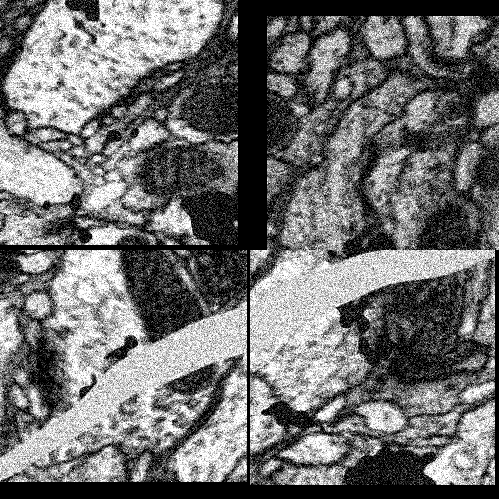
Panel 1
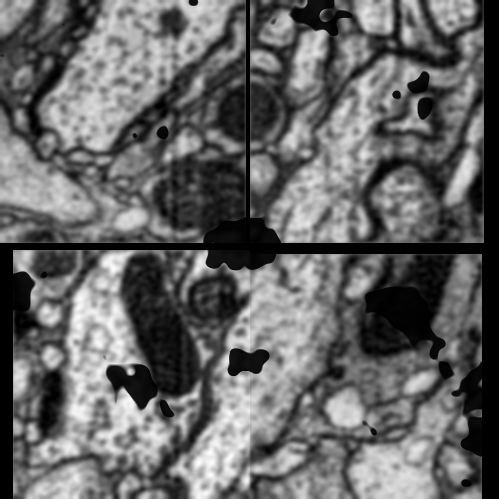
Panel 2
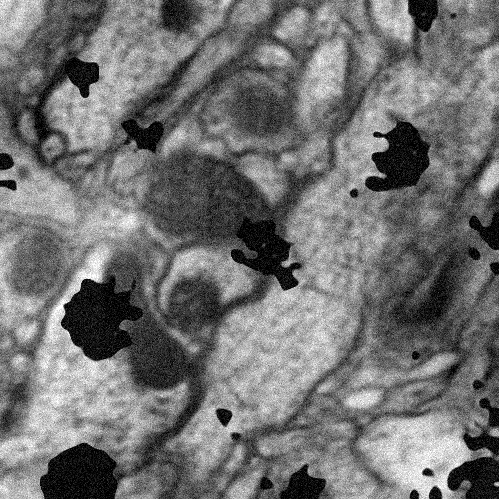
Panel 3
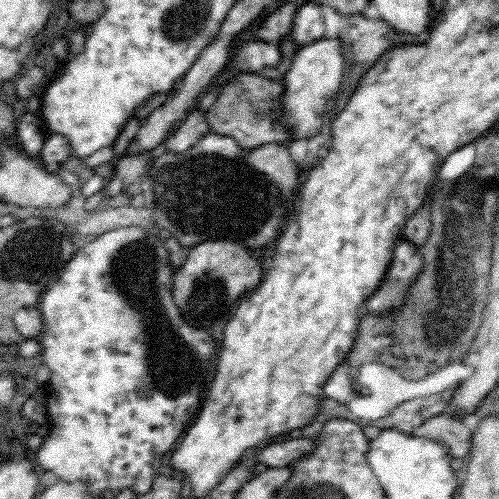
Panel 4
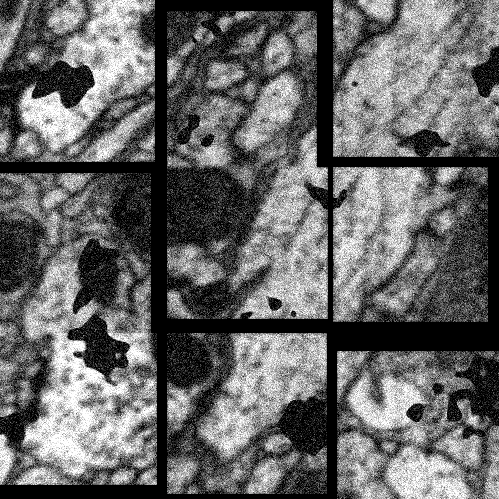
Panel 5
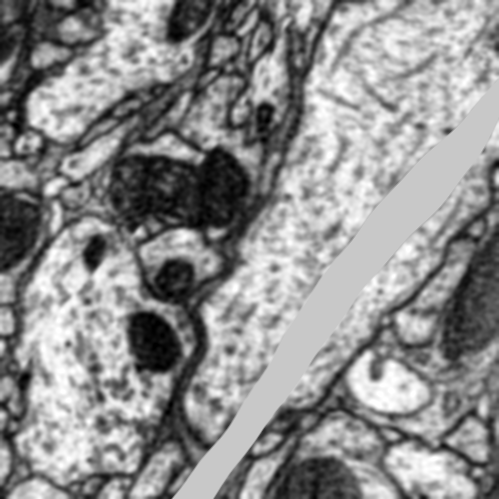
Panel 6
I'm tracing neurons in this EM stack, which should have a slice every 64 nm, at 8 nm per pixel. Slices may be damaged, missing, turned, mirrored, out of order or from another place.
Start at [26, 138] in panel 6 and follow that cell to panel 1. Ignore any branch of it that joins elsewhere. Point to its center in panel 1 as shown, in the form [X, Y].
[16, 124]

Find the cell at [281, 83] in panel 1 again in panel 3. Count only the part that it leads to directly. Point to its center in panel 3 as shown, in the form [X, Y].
[269, 56]

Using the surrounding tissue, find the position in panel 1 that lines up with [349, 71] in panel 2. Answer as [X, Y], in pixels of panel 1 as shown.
[357, 85]

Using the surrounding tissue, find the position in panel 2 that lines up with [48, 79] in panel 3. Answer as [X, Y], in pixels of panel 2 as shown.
[41, 80]

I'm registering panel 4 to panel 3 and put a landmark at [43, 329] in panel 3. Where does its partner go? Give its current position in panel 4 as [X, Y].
[43, 315]

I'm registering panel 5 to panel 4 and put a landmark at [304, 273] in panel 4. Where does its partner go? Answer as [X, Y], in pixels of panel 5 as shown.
[310, 261]

